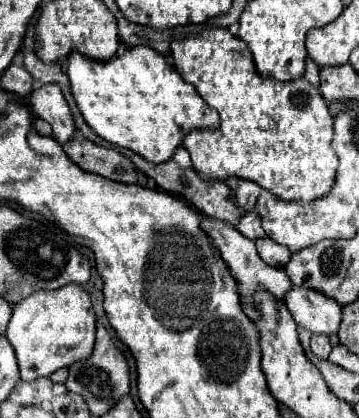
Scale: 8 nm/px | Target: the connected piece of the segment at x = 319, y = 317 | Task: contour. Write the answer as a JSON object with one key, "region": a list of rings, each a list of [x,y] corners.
{"region":[[[292,286],[292,290],[284,294],[284,302],[296,324],[310,332],[330,336],[340,326],[342,306],[334,298],[328,298],[312,288]]]}

